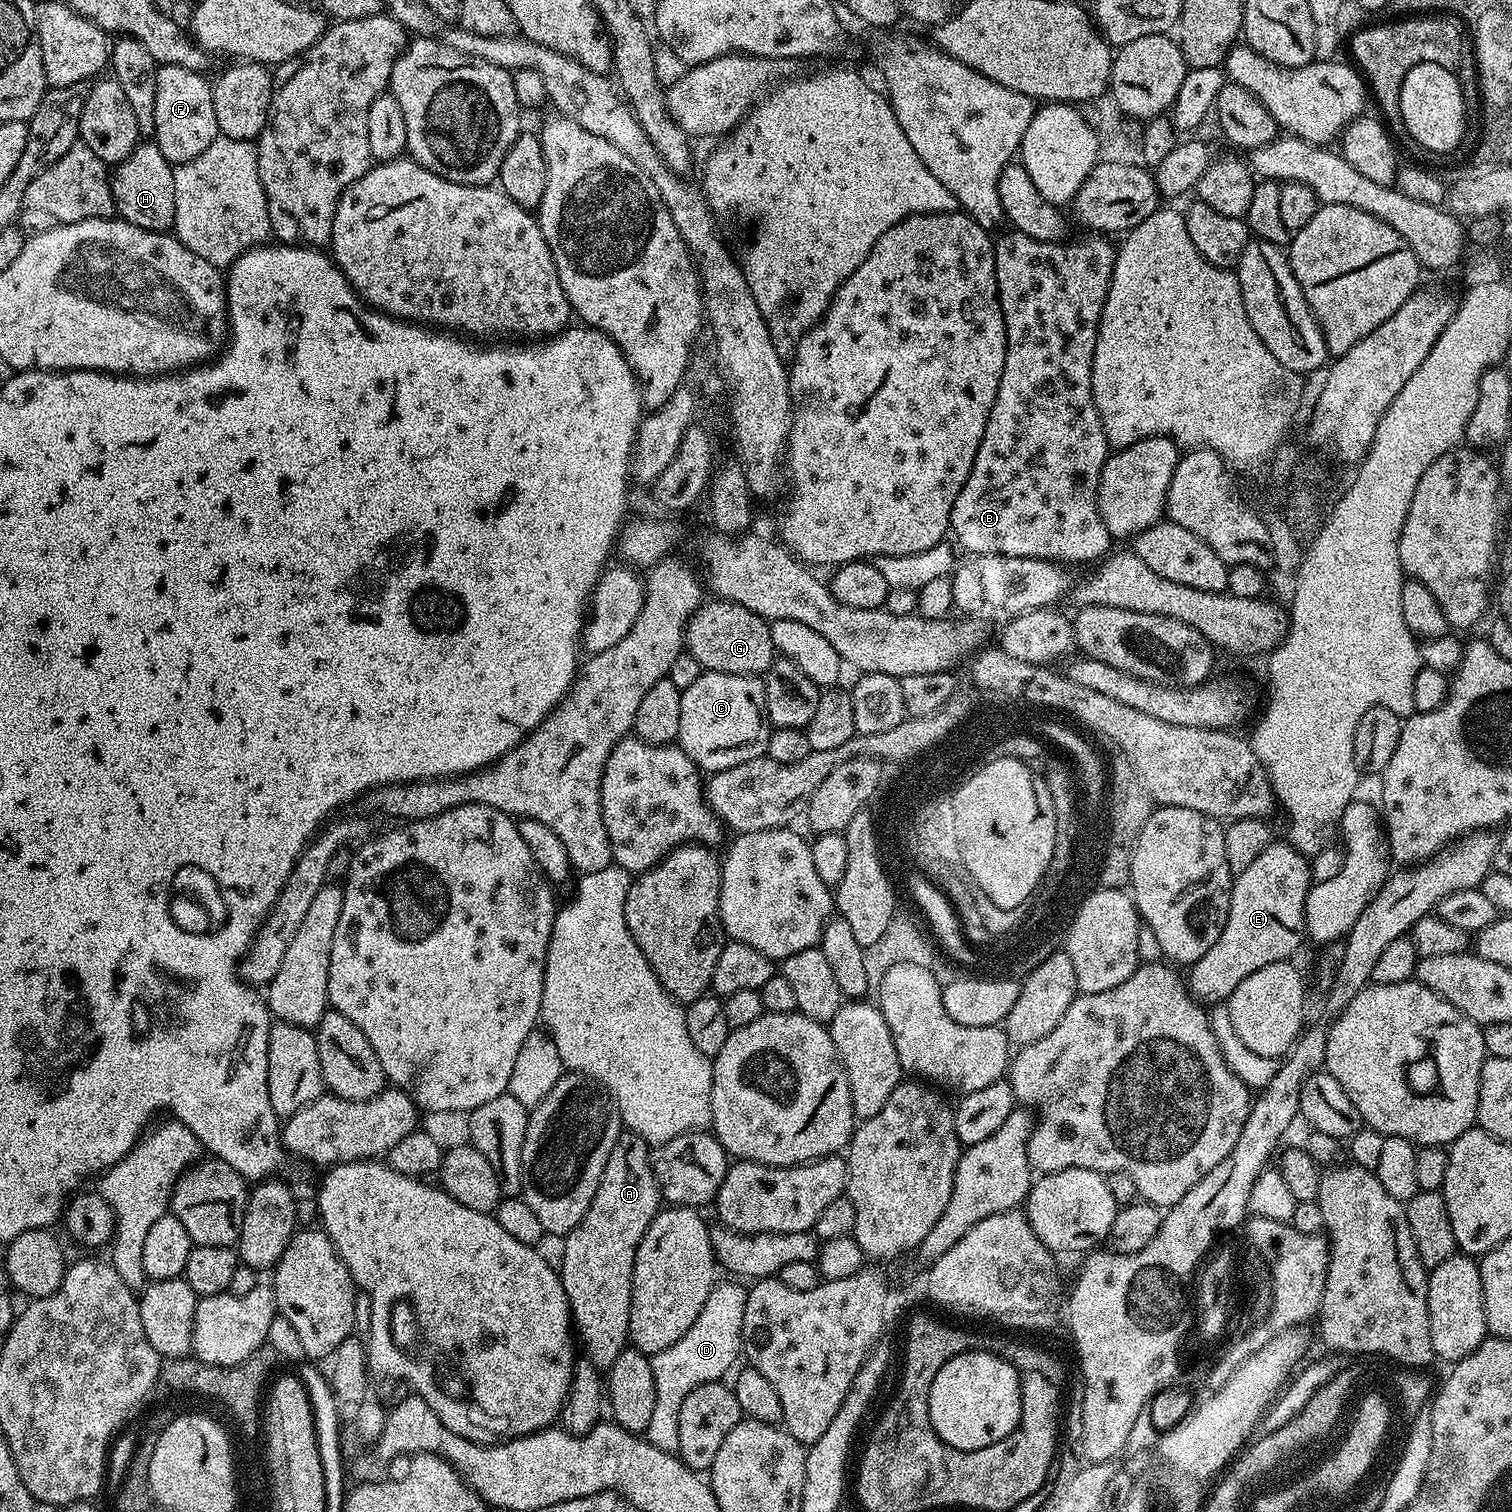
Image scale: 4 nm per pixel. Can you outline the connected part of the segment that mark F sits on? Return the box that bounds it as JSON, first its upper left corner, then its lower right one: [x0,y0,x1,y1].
[154,64,220,166]

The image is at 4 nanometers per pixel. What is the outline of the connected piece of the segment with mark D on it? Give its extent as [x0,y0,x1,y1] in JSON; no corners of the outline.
[644,1283,747,1453]

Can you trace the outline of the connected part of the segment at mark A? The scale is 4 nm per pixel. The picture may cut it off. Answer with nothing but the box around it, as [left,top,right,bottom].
[559,1130,662,1370]

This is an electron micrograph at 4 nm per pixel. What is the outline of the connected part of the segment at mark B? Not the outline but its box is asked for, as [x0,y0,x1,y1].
[950,230,1118,566]

